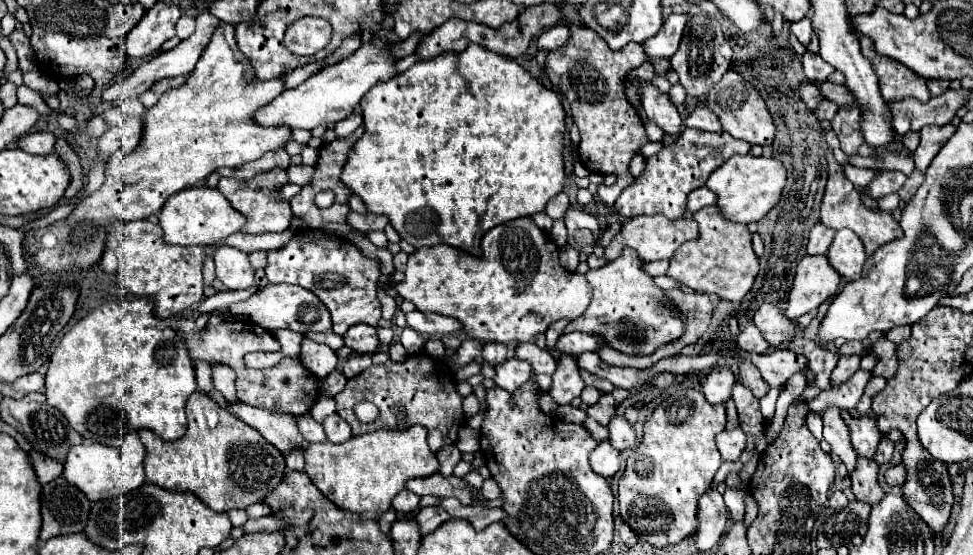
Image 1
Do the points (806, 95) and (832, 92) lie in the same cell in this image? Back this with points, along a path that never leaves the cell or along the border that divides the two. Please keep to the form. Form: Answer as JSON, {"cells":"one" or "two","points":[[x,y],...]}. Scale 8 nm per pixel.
{"cells":"two","points":[[812,82],[822,92],[822,95],[824,95],[824,99]]}

